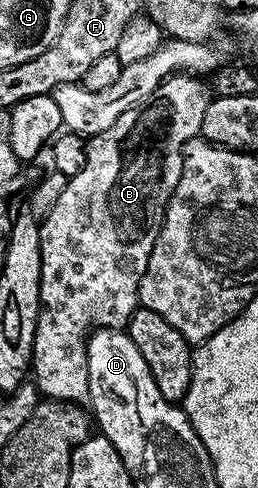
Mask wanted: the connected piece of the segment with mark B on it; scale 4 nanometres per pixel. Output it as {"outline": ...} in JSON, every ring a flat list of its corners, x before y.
{"outline":[[174,75,147,99,135,103,107,131,103,131,99,136,92,138,88,142,89,154,87,163,83,163,83,171,79,171,74,177,68,178,65,182,63,195,59,197,59,203,51,207,49,214,40,222,41,227,41,286,39,295,41,296,41,310,37,316,37,326,35,327,35,339,33,340,33,359,31,362,31,381,36,385,38,394,42,398,50,401,68,401,70,403,85,403,89,400,89,368,87,367,87,347,85,342,89,340,89,334,99,329,120,329,124,330,128,326,131,315,139,308,137,292,141,276,145,273,147,259,151,259,151,247,155,247,155,239,161,230,161,224,165,218,165,208,169,205,171,195,179,183,179,175,183,167,185,158,185,144,194,140,200,134,203,127,203,115,207,111,211,100,211,89,208,84,205,85,200,76,197,75]]}

